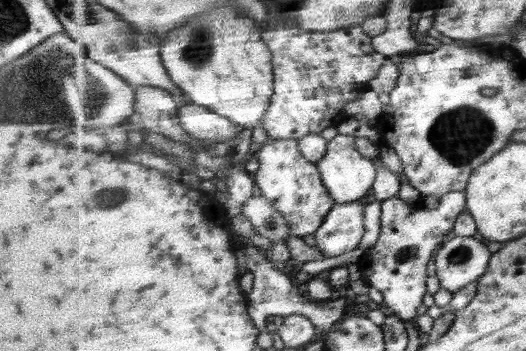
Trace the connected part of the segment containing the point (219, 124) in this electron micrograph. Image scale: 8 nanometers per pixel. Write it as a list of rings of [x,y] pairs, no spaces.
[[[194,103],[181,107],[179,115],[183,127],[198,139],[224,142],[232,140],[244,130],[244,126],[227,116]]]

